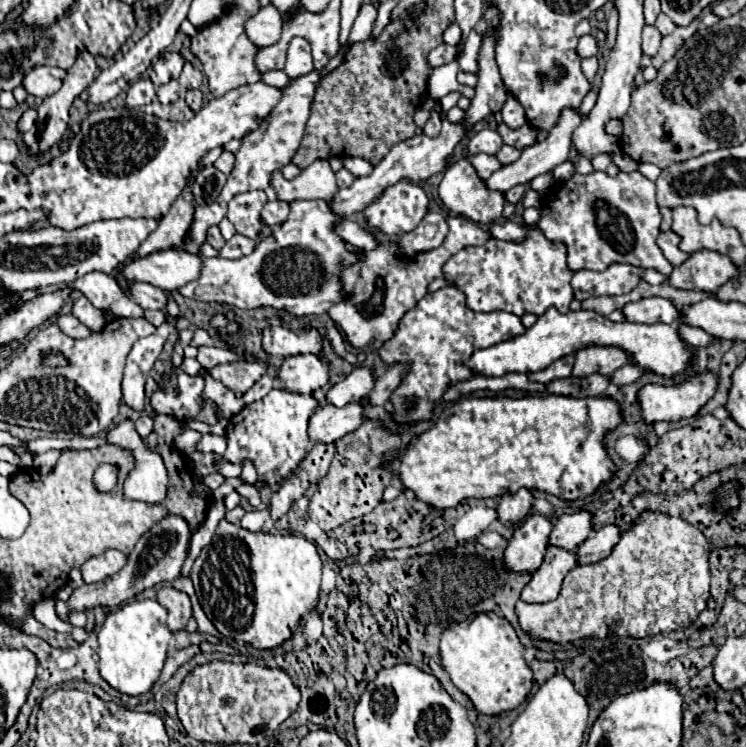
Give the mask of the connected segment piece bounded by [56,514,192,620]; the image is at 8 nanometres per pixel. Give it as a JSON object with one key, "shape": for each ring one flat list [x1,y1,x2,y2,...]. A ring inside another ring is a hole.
{"shape":[[164,516,160,522,156,522,136,544,136,548,132,550,132,554,128,556,126,566,114,574,108,576,100,582,94,584,84,584,82,588,76,588,72,592,72,596,68,598,68,602,60,602,56,600,56,612,62,620,66,620,66,614,70,610,86,610,86,608,98,608,98,606,110,606,116,608,118,604,124,604,128,600,132,600,138,592,160,584,160,582,170,582,176,576,180,576,182,564,188,556,188,544,192,538,192,528,188,526,188,522,184,522,184,518,180,516]]}

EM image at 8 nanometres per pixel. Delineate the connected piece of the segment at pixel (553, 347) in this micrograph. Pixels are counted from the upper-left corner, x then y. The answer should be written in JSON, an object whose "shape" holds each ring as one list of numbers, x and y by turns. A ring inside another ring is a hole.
{"shape":[[548,310,544,316,538,318,538,322,528,328,524,334,510,338,506,342,494,344,490,348,476,350,466,366,472,370,476,376,486,376,486,378,496,378,496,376,506,376,514,372,530,374,536,370,548,368,554,360,568,356,572,352,578,352,580,348,586,346,620,346,630,352,630,358,646,370,652,370,662,376,676,376,680,374,692,356,692,346,684,344,678,334,676,334,676,324,634,324,634,322,612,322,606,316,600,316,592,310,578,310,578,312,568,312,560,314,558,310]]}

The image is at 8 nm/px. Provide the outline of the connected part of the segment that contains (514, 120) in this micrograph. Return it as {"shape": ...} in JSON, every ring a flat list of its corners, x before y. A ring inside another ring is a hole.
{"shape":[[508,92,508,102,502,108,502,118,504,118,504,124,510,126,510,128,518,128,518,126,526,124,524,108,522,108,522,104,510,92]]}

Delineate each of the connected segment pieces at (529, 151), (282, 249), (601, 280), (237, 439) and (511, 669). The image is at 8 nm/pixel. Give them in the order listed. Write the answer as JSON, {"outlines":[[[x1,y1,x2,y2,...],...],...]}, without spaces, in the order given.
{"outlines":[[[562,110,562,116,560,116,560,122,558,126,554,126,550,130,550,136,540,142,540,144,532,144,532,146,526,146,522,150,522,156,520,160,508,164,508,166,502,166,500,170,496,170,488,180,486,180,486,186,492,188,492,190,498,190,498,192,506,192,510,190,512,186,516,184,526,184,530,182,532,178,536,178,538,174,544,174,544,172,550,172,554,170,558,164,562,164,564,160,568,160,568,148,572,144,572,130,582,122,580,114,576,110]],[[324,200,292,202,288,220,266,236,250,256,238,260,202,256,204,270,200,278,178,292,186,298,196,298,198,286,198,300,202,302,226,302,238,308,270,306,296,316,324,314,340,300,340,266,354,262,354,256,344,250,344,242,332,230,336,220,338,216,330,212]],[[612,264,602,272,578,270,572,278,574,298,586,300,592,296,618,296,626,294,640,282,642,270,632,264]],[[274,388,268,396,258,402,244,406,234,414,226,426,228,440,228,462,242,464,250,460,258,468,258,478,266,486,278,490,304,462,310,446,308,420,318,408,318,400,306,394,292,394,284,388]],[[470,614,464,622,456,622,442,632,442,642,440,642,442,666,450,674,454,686,462,690,472,700,474,708,482,714,494,716,506,710,514,710,528,696,532,688,532,670,524,662,522,654,524,654,524,646,518,640,512,624,500,616,494,618,490,614]]]}

